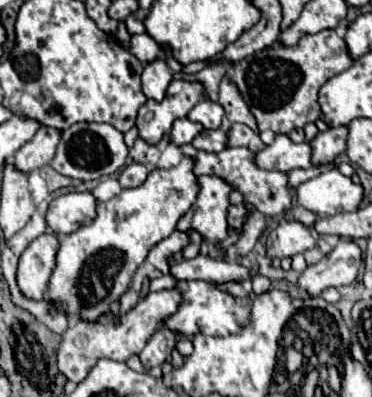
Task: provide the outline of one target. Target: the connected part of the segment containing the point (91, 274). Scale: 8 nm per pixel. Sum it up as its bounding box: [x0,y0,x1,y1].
[49,157,199,321]

